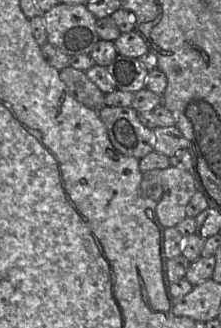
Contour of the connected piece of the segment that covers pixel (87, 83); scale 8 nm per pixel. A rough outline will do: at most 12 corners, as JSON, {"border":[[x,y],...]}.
{"border":[[69,66],[59,75],[71,96],[86,107],[106,106],[105,94],[85,71]]}

